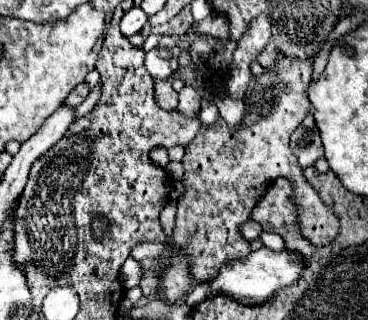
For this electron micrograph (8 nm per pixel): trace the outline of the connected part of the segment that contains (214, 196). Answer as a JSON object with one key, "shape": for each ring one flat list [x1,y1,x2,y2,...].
{"shape":[[279,59,273,69,265,69,261,77,253,77,247,93,245,93,245,115,243,121,239,123,237,129,231,129,221,117,217,123,211,127,201,127,199,133,195,135,193,141,185,145,185,155,183,155,183,195,177,201,177,225,173,229,173,241,191,257,191,267,193,267,193,277,195,281,209,281,219,273,219,267,225,265,225,261,243,257,251,251,251,245,243,235,239,233,239,225,249,219,255,203,263,197,267,187,279,179,285,177,293,183,293,197,295,197,295,215,297,215,297,225,299,233,311,241,315,247,329,245,335,241,339,233,339,217,333,213,329,205,323,203,319,193,307,183,303,177,303,169,297,163,297,157,293,155,289,147,289,135,295,131,295,127,303,121,303,117,309,113,309,101,305,95,305,85,309,85,313,75,313,61,299,61,299,59]]}

